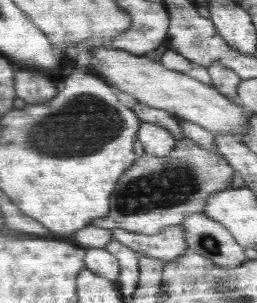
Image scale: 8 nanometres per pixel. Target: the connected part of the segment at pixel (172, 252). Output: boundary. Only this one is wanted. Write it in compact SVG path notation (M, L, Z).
M180 224L168 226L157 234L149 235L115 229L112 230L112 238L137 253L151 255L164 263L178 259L185 249L189 249L184 228Z

